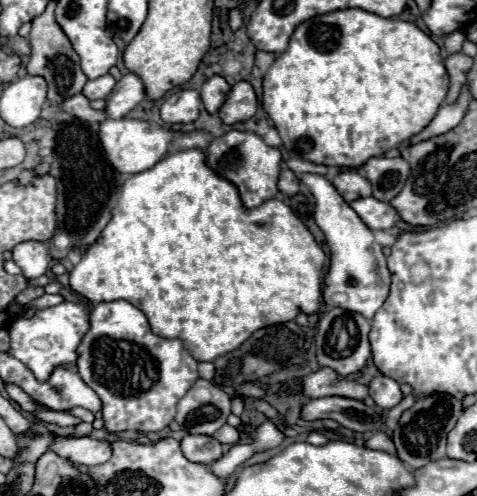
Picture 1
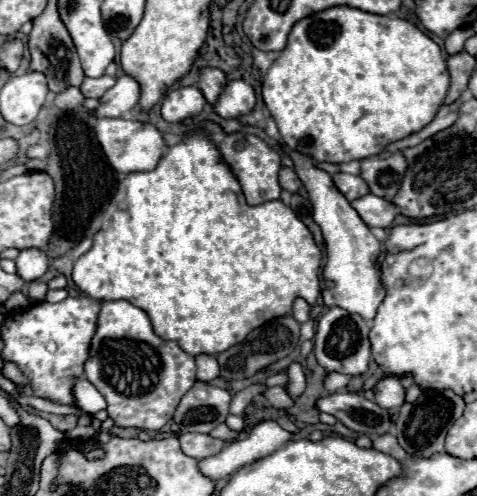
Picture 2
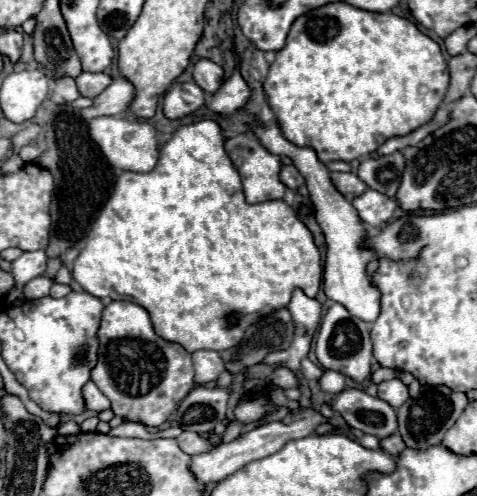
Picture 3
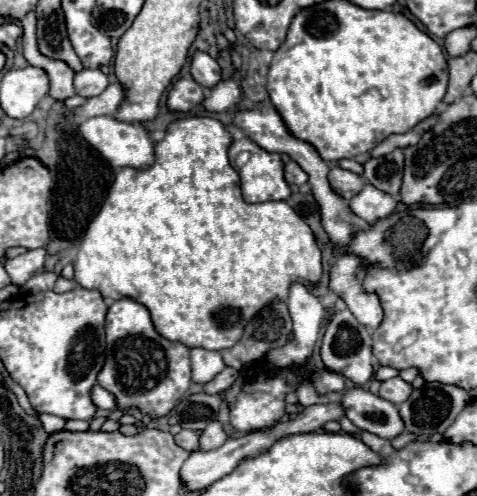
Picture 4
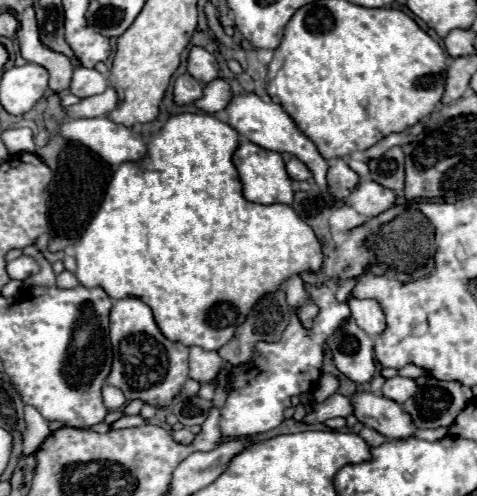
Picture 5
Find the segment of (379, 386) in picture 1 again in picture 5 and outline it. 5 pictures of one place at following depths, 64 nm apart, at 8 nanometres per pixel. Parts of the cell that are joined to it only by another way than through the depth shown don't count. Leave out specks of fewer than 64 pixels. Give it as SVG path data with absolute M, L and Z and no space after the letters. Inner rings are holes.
M394 376L386 380L382 386L382 394L398 404L404 404L414 392L416 392L416 382L412 378L402 378L402 376Z

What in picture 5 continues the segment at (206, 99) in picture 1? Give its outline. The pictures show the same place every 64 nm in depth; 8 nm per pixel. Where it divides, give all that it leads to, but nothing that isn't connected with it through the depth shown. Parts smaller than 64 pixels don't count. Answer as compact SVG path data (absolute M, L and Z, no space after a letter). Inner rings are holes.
M194 46L190 50L190 54L188 54L188 72L196 80L200 80L204 84L216 80L218 78L218 68L220 68L218 60L210 52L206 52L204 48Z

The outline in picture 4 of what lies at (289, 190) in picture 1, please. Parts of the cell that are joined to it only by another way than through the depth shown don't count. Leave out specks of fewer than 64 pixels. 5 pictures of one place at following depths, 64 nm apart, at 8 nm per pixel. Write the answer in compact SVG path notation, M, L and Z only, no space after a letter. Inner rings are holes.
M288 162L288 164L284 166L284 180L286 180L290 186L292 186L292 184L300 186L300 184L308 182L308 176L306 176L306 172L304 172L296 162Z

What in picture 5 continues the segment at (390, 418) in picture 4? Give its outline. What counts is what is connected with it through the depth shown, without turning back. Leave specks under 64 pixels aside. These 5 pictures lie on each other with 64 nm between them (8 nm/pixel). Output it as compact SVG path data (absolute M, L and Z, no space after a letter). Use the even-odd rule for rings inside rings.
M356 392L350 396L350 400L358 422L380 432L390 440L408 438L416 430L412 424L412 418L394 400L376 396L372 392Z

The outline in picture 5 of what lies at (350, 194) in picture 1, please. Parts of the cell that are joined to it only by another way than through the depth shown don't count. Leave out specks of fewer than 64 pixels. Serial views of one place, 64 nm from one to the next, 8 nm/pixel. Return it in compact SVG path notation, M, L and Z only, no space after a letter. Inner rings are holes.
M332 160L328 168L328 192L336 200L346 200L356 184L360 184L360 176L346 166L344 160Z

